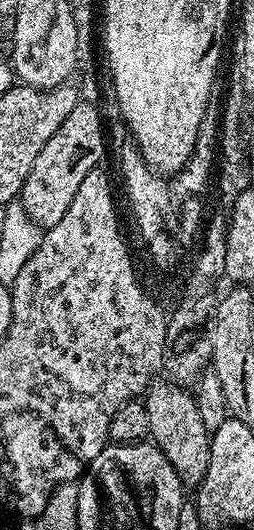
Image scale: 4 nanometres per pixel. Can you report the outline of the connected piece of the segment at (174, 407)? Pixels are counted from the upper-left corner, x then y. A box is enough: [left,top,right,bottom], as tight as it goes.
[143,382,211,486]

